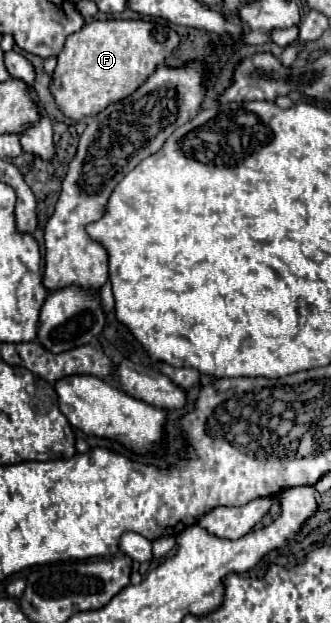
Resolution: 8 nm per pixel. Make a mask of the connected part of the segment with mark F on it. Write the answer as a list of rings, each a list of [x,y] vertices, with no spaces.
[[[91,21],[81,31],[67,37],[63,51],[57,55],[57,67],[51,75],[51,95],[59,111],[79,121],[103,111],[107,105],[125,99],[171,55],[179,35],[167,25],[151,21]]]

